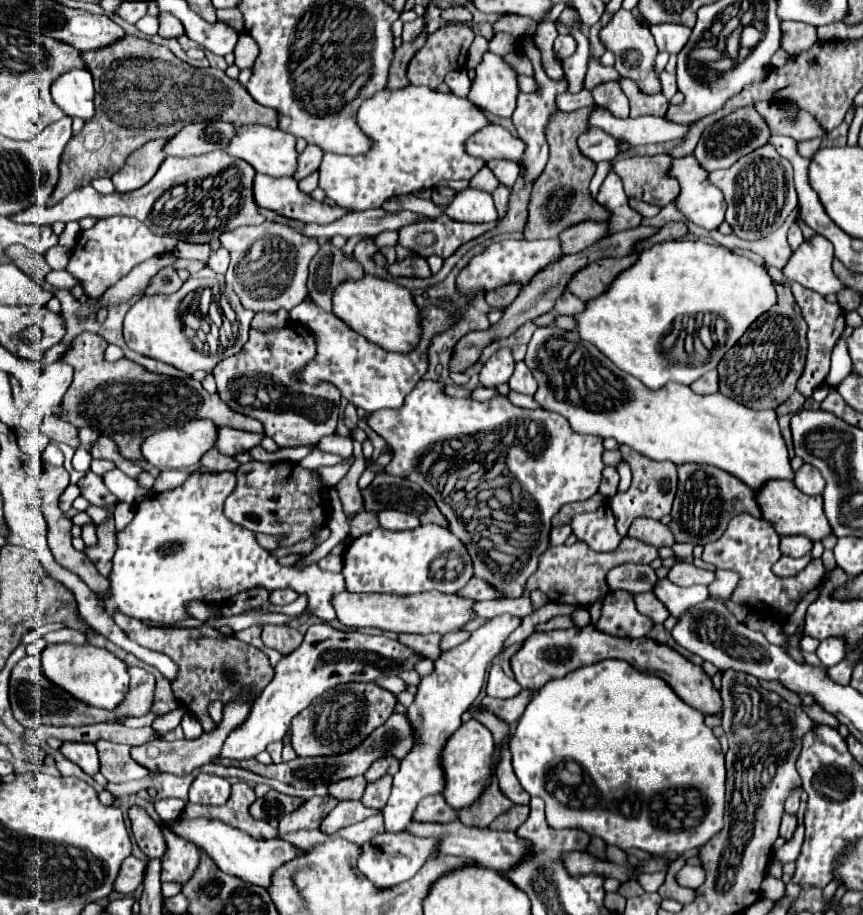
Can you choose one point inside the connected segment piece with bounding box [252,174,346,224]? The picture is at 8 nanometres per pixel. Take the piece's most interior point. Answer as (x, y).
(281, 195)

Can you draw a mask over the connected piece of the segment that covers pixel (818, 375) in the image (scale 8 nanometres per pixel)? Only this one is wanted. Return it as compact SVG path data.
M794 282L792 284L792 294L796 298L796 304L802 310L802 318L808 324L808 360L806 360L804 374L798 380L798 390L806 398L810 398L812 390L818 388L826 380L826 376L828 376L828 370L830 370L830 352L832 352L834 344L838 342L838 338L840 338L840 334L842 334L842 330L846 326L846 320L844 320L844 310L836 302L828 302L822 294L818 294L814 290L806 290L804 286L800 286L800 284Z

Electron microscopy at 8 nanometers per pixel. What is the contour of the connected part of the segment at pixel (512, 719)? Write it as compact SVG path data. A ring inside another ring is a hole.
M522 690L518 696L514 698L508 698L508 700L500 700L500 698L492 698L492 696L486 696L482 700L482 704L494 712L498 718L502 718L504 722L508 724L516 724L520 720L520 716L524 714L528 702L532 700L534 696L534 690Z

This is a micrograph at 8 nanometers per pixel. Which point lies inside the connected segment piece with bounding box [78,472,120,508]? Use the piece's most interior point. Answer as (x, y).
(92, 486)

